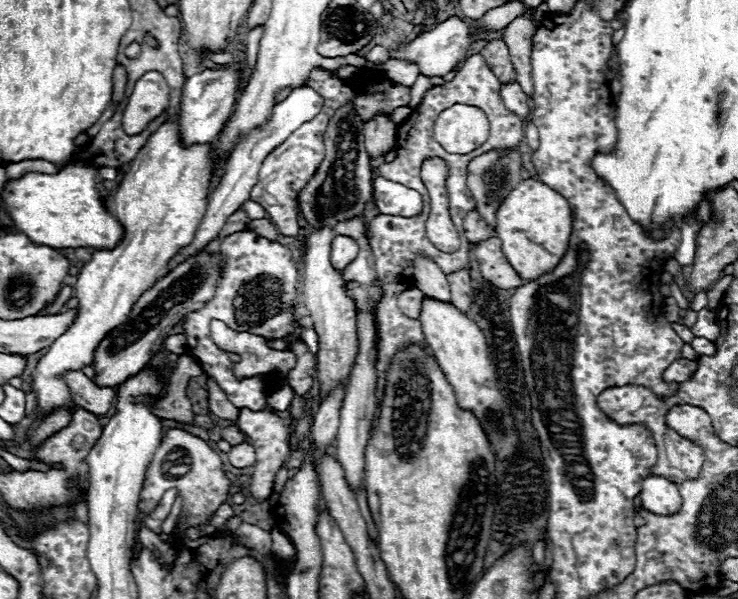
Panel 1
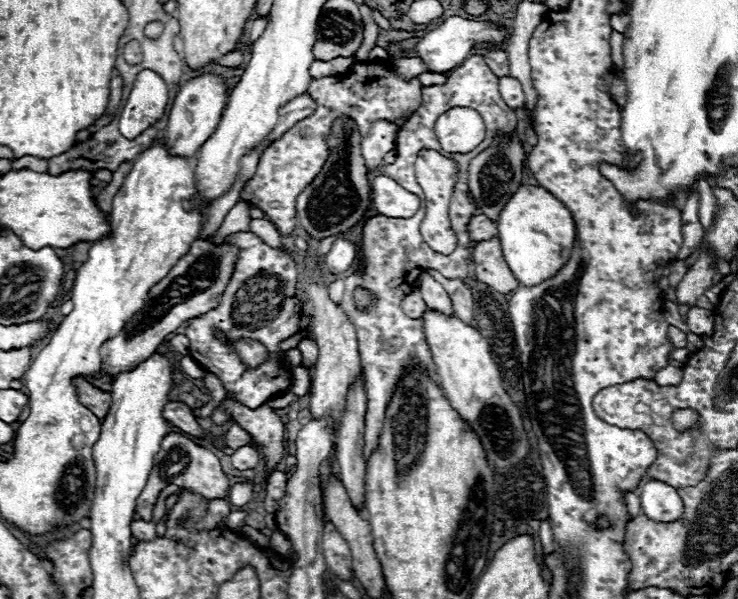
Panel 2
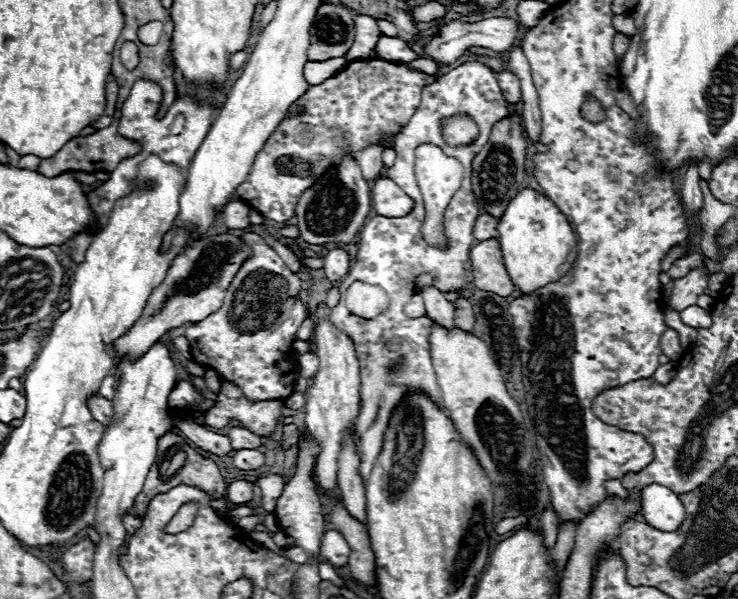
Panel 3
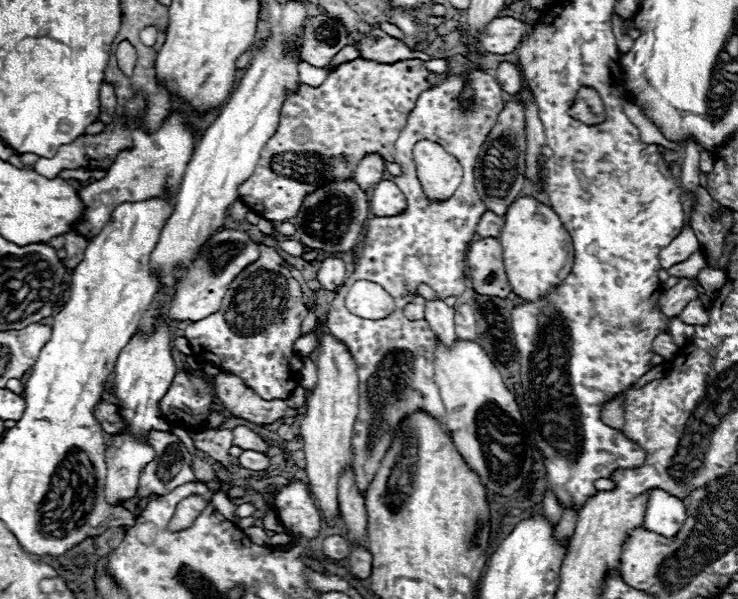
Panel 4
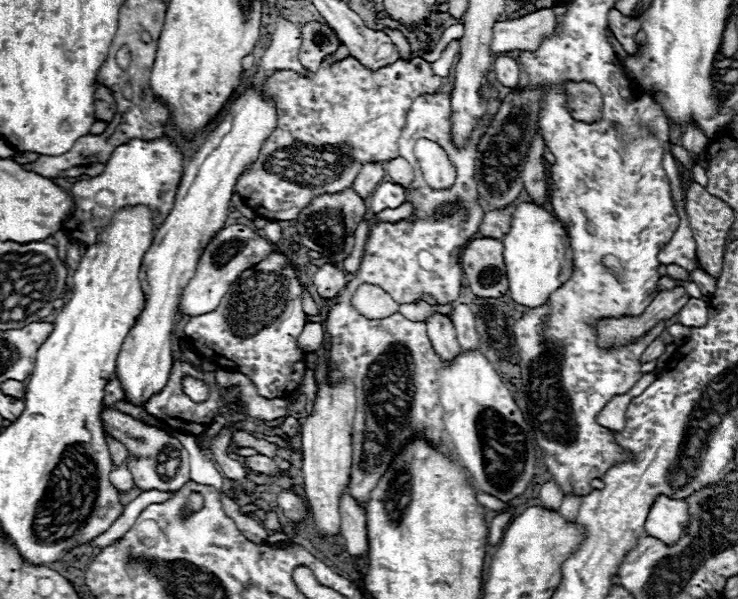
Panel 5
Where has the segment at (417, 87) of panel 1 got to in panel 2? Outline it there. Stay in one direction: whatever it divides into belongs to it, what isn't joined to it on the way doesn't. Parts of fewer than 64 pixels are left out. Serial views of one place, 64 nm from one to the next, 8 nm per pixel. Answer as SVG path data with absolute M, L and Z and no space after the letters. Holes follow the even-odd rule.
M426 72L426 73L420 74L418 76L418 79L422 84L422 86L427 87L427 86L432 86L437 84L443 84L446 82L447 77L443 74Z

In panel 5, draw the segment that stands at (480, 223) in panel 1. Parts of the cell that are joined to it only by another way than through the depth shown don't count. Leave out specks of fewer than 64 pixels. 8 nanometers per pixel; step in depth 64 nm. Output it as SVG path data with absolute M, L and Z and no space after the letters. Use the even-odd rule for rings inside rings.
M508 206L506 210L490 210L484 214L484 220L480 224L480 230L478 234L480 236L486 236L486 238L498 238L502 240L504 234L508 232L510 228L510 216L512 216L514 208Z

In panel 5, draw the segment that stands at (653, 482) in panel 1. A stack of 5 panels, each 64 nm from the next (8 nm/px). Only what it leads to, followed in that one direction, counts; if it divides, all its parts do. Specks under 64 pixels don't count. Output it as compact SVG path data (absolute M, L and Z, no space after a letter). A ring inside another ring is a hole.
M660 494L652 504L652 510L648 512L644 530L646 534L666 544L674 544L682 536L686 524L688 524L688 504L684 500Z

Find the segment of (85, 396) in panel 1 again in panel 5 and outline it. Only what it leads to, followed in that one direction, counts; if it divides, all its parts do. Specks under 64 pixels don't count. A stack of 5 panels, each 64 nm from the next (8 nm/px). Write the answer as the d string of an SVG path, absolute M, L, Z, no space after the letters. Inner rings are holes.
M104 408L100 412L100 420L104 424L104 430L114 436L116 440L120 440L130 454L140 456L140 460L130 462L130 470L134 474L134 482L140 490L160 490L160 492L174 492L180 486L184 486L190 480L190 468L188 468L188 452L186 448L180 444L180 440L176 440L174 436L170 436L168 432L154 428L154 426L144 426L142 422L134 420L132 416L120 412L120 410L110 410Z

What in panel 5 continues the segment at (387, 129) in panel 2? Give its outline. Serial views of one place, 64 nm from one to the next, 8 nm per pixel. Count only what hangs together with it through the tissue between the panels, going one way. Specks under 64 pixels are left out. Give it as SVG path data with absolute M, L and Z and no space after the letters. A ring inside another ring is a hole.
M368 162L362 166L352 188L366 200L372 194L372 190L376 190L376 186L382 182L382 178L384 178L384 166L380 162Z

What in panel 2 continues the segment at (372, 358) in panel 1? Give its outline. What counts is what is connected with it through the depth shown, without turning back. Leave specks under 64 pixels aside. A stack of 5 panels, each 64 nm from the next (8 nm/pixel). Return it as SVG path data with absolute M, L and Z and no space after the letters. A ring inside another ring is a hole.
M360 372L356 384L352 386L352 390L348 392L348 402L344 406L344 414L342 414L342 422L336 434L336 466L338 466L338 474L340 480L352 500L352 504L358 508L358 512L362 512L364 508L364 474L366 474L366 458L364 458L364 418L366 418L366 406L368 406L368 398L366 398L366 388L364 388L364 376Z

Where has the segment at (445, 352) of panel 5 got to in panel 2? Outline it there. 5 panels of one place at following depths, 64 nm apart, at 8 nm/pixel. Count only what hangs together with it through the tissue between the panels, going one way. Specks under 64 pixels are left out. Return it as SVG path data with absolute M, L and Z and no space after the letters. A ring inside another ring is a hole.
M422 270L418 274L418 280L416 280L420 292L422 292L422 298L426 302L428 308L434 308L434 310L440 310L444 314L452 314L452 302L450 302L450 296L448 292L444 290L444 286L440 282L436 282L428 270Z

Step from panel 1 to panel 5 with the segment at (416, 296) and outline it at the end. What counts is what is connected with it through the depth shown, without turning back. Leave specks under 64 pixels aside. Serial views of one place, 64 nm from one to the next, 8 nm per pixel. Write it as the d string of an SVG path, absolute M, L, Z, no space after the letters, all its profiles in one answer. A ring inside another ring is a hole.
M418 300L418 302L412 302L412 304L402 304L400 306L400 312L408 320L412 320L412 322L426 322L426 318L430 316L432 310L434 308L428 302L424 302L424 300Z

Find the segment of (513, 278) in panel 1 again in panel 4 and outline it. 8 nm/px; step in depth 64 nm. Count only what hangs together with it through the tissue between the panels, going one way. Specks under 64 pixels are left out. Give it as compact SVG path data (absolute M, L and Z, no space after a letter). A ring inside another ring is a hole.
M482 238L470 244L468 268L478 294L506 298L512 288L502 264L502 246L496 238Z

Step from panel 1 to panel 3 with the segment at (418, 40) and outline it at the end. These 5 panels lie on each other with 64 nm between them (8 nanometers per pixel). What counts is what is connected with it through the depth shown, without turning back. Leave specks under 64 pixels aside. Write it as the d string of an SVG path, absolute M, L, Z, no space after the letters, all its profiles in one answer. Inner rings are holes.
M488 18L488 20L480 20L480 22L460 22L460 20L450 20L448 24L444 24L440 28L440 32L436 32L428 44L424 46L424 54L436 62L440 68L444 66L452 66L454 62L458 62L462 58L462 54L472 48L472 46L482 46L482 48L490 48L494 52L504 52L510 50L516 40L520 36L518 24L516 20L510 18Z

